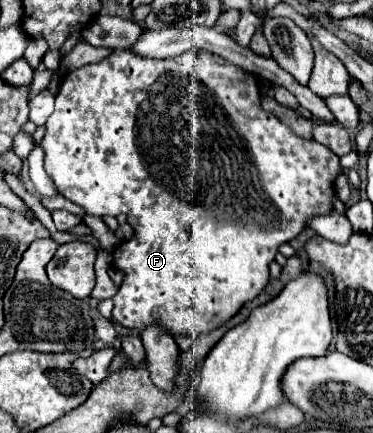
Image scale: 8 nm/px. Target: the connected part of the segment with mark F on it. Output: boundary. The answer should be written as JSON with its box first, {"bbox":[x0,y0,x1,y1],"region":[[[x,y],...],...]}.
{"bbox":[39,48,341,338],"region":[[[191,48],[175,58],[165,60],[139,58],[135,54],[129,54],[127,50],[115,50],[101,62],[77,68],[63,78],[55,96],[55,110],[45,126],[47,134],[39,142],[39,146],[45,152],[45,172],[55,182],[57,190],[67,200],[85,208],[85,212],[91,216],[117,217],[125,214],[127,222],[135,230],[133,238],[129,242],[121,242],[113,252],[113,264],[125,272],[123,284],[113,296],[113,318],[125,328],[143,330],[151,322],[157,322],[171,334],[191,334],[193,338],[219,328],[231,316],[235,316],[245,302],[251,302],[265,288],[265,284],[269,282],[269,264],[275,260],[277,248],[293,240],[305,228],[305,220],[309,216],[327,214],[333,210],[333,180],[341,172],[339,158],[327,146],[315,140],[299,138],[277,116],[265,112],[261,108],[259,80],[255,74],[207,50]]]}

